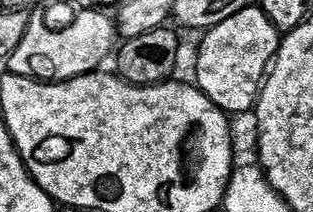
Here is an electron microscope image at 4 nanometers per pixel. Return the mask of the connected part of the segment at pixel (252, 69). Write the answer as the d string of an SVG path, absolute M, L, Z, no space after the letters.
M229 20L221 22L201 35L198 42L198 55L196 56L196 85L203 90L220 109L231 115L238 114L241 110L249 111L254 101L258 98L258 90L262 87L262 79L268 73L268 67L274 61L274 54L278 50L280 32L269 24L258 22L238 22L242 20Z

